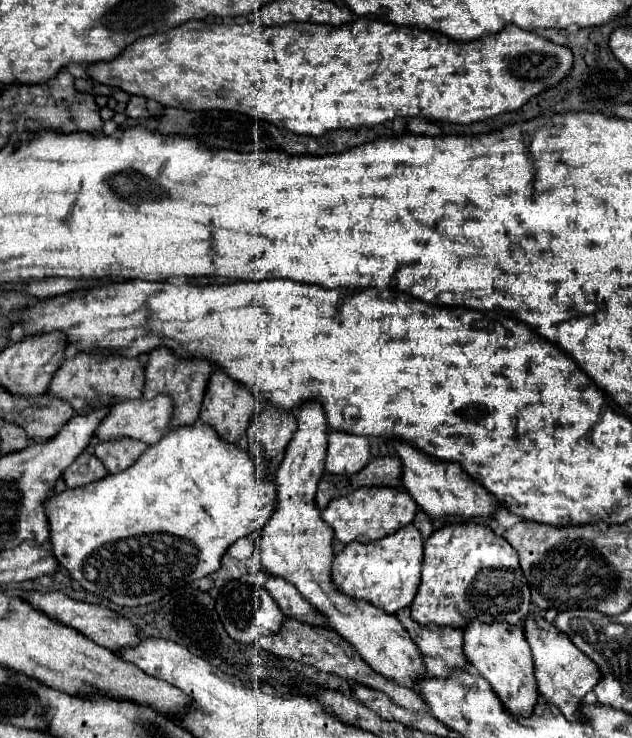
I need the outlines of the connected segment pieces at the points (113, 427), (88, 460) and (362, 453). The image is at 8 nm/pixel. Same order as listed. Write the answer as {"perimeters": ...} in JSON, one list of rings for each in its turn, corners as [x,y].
{"perimeters":[[[[162,394],[158,398],[152,398],[152,400],[140,398],[140,400],[132,400],[132,402],[122,402],[122,404],[116,404],[110,408],[108,416],[96,428],[94,436],[100,442],[118,440],[118,438],[134,438],[134,440],[142,440],[148,446],[152,446],[168,432],[170,414],[172,414],[172,402],[168,400],[168,396],[162,396]]],[[[80,454],[72,466],[68,466],[64,470],[64,480],[68,488],[78,488],[78,486],[86,486],[92,484],[96,480],[102,480],[108,474],[108,470],[104,468],[104,464],[94,456],[94,454]]],[[[346,432],[328,434],[326,452],[326,474],[346,474],[352,476],[362,470],[370,460],[368,440],[362,436],[352,436]]]]}

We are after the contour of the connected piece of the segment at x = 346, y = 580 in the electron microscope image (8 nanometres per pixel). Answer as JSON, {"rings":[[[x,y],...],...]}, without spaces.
{"rings":[[[408,524],[394,534],[380,538],[378,542],[346,544],[344,550],[334,556],[330,576],[334,580],[334,586],[340,588],[342,594],[354,600],[366,600],[394,614],[412,604],[420,586],[422,560],[424,560],[422,536],[414,524]]]}

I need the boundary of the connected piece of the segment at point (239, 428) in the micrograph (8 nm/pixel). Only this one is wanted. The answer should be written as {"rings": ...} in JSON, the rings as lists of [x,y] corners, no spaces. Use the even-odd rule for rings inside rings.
{"rings":[[[222,370],[212,372],[210,384],[208,384],[208,390],[204,396],[204,404],[200,410],[200,422],[202,424],[214,426],[214,430],[218,432],[218,436],[224,442],[238,444],[246,436],[246,430],[250,426],[250,418],[254,416],[254,410],[256,410],[256,398],[254,398],[254,394],[250,394],[250,390],[246,390],[246,386],[234,382]]]}

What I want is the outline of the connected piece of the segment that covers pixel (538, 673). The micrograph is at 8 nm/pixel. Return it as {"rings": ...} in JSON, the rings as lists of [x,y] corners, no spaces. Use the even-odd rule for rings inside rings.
{"rings":[[[530,616],[530,618],[526,618],[524,632],[526,632],[528,644],[532,648],[532,656],[534,656],[534,676],[538,678],[540,696],[548,704],[558,706],[568,720],[584,722],[584,718],[580,714],[580,706],[584,704],[586,694],[590,690],[594,690],[594,686],[602,678],[598,666],[572,644],[572,640],[568,638],[568,634],[556,630],[542,616]]]}

